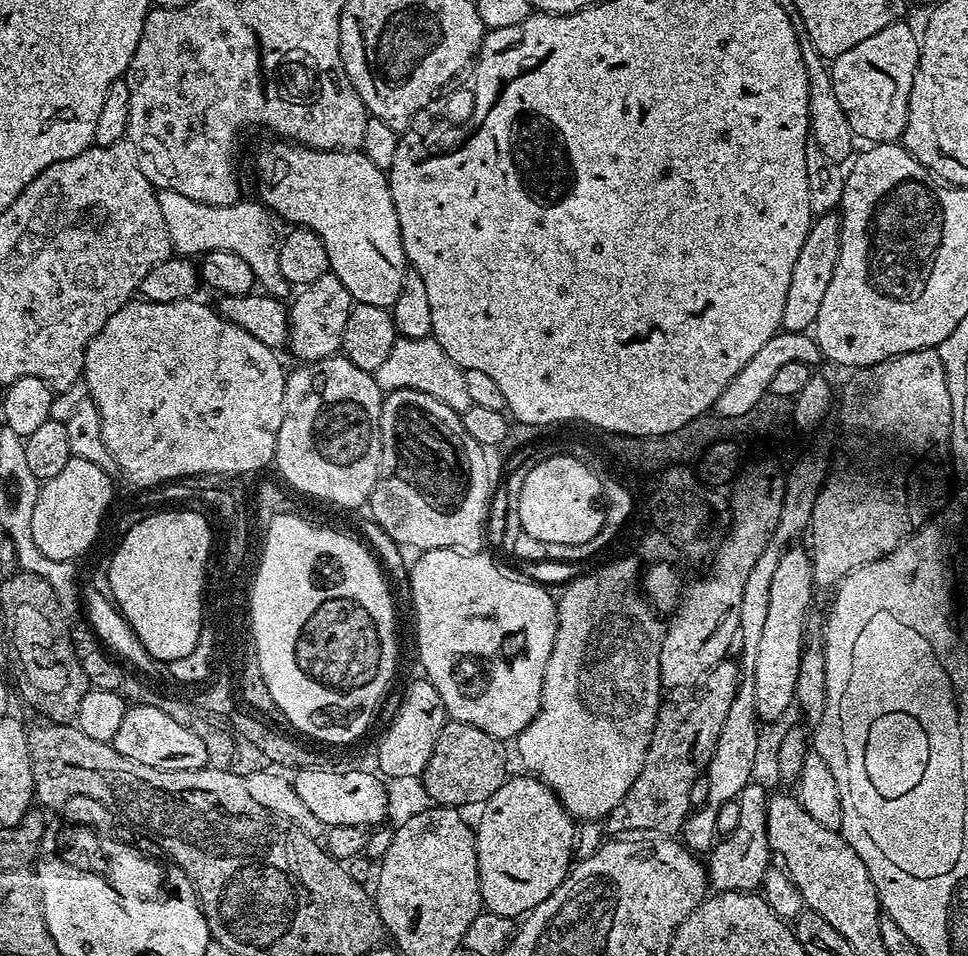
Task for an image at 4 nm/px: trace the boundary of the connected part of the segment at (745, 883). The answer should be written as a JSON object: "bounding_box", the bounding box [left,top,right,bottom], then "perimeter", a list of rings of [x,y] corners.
{"bounding_box":[706,782,770,893],"perimeter":[[[753,782],[746,785],[736,797],[738,802],[737,829],[734,830],[732,836],[721,839],[706,856],[708,882],[713,893],[755,893],[763,885],[764,876],[770,867],[770,849],[766,830],[769,795],[769,789],[764,789],[759,782]]]}

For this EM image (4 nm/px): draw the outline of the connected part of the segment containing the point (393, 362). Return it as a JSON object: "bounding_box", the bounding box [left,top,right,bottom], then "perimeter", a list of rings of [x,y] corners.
{"bounding_box":[375,336,470,414],"perimeter":[[[400,336],[394,346],[390,346],[390,354],[382,366],[378,366],[375,372],[376,381],[383,393],[393,392],[395,388],[409,388],[410,390],[422,390],[422,394],[430,394],[430,398],[438,398],[438,402],[446,402],[450,410],[463,414],[470,410],[470,394],[466,387],[464,369],[458,367],[451,358],[438,346],[438,342],[432,337],[406,338]]]}

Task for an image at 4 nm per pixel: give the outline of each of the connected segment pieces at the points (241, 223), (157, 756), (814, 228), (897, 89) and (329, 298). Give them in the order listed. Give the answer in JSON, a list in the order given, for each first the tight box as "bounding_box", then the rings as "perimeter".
[{"bounding_box":[157,188,290,297],"perimeter":[[[169,188],[157,191],[158,206],[162,206],[162,218],[166,218],[166,230],[170,230],[173,249],[180,254],[203,254],[222,250],[230,254],[238,254],[245,262],[250,262],[250,270],[254,270],[259,287],[267,295],[287,297],[290,291],[288,281],[282,278],[282,270],[278,266],[280,240],[278,232],[272,229],[273,213],[255,199],[241,198],[230,206],[210,206],[202,202],[194,202],[186,198],[186,194],[178,194]]]},{"bounding_box":[110,704,209,770],"perimeter":[[[136,704],[125,711],[118,734],[110,741],[128,760],[142,766],[154,766],[154,770],[198,770],[209,767],[206,746],[202,738],[188,725],[170,718],[163,707],[157,704]]]},{"bounding_box":[781,211,840,332],"perimeter":[[[835,211],[825,216],[815,217],[810,230],[806,234],[806,242],[802,242],[802,250],[798,253],[798,262],[794,262],[794,270],[790,273],[790,286],[786,293],[786,306],[782,310],[781,329],[786,332],[808,332],[818,318],[818,306],[822,306],[822,297],[830,286],[830,278],[834,278],[834,266],[840,253],[840,218]]]},{"bounding_box":[831,22,920,144],"perimeter":[[[905,22],[886,26],[870,38],[850,46],[846,54],[831,61],[834,98],[846,113],[853,137],[860,136],[864,142],[890,144],[899,141],[904,134],[908,107],[910,106],[910,86],[914,86],[914,74],[920,57],[918,32]]]},{"bounding_box":[287,270,354,362],"perimeter":[[[329,270],[322,278],[303,285],[297,292],[300,293],[297,294],[296,301],[291,301],[288,309],[287,347],[292,348],[300,362],[337,355],[341,351],[346,318],[350,318],[350,310],[354,306],[350,290],[346,290],[346,286],[342,286],[342,282]]]}]

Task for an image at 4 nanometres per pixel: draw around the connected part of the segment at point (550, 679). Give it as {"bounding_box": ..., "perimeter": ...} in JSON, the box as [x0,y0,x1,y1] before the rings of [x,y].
{"bounding_box":[515,560,666,822],"perimeter":[[[616,560],[589,576],[580,576],[564,593],[559,593],[556,606],[556,637],[554,638],[554,650],[550,650],[550,662],[546,662],[546,674],[542,678],[542,698],[538,714],[515,737],[516,756],[525,773],[531,774],[544,783],[548,789],[560,797],[560,805],[580,822],[600,822],[608,817],[626,798],[626,790],[634,786],[634,778],[638,778],[638,770],[642,770],[642,762],[646,758],[646,750],[650,746],[652,731],[656,725],[656,716],[660,713],[662,703],[662,685],[660,683],[660,647],[666,631],[661,617],[657,615],[651,604],[639,591],[632,592],[632,587],[638,584],[638,572],[636,576],[636,564],[632,560]]]}

